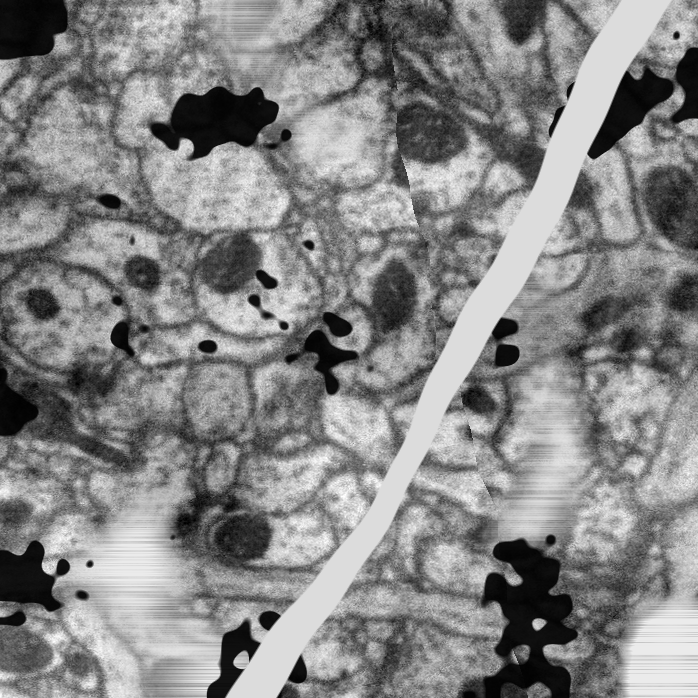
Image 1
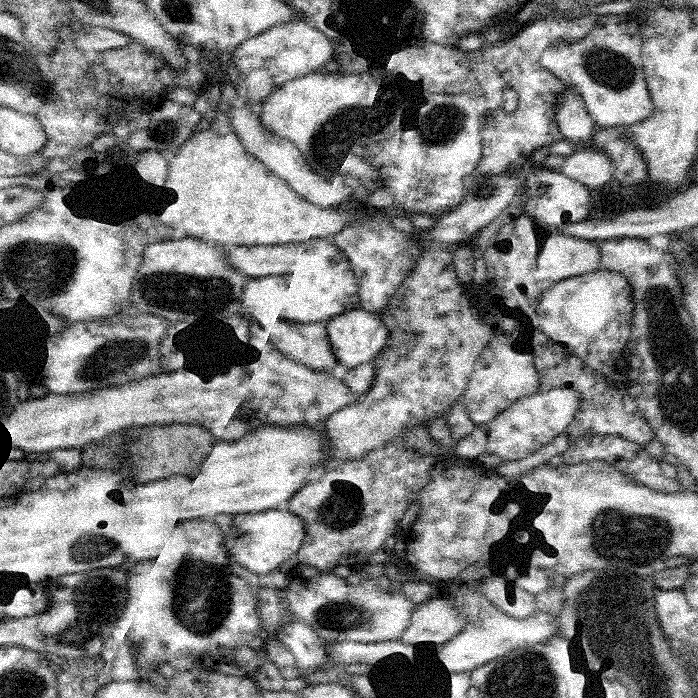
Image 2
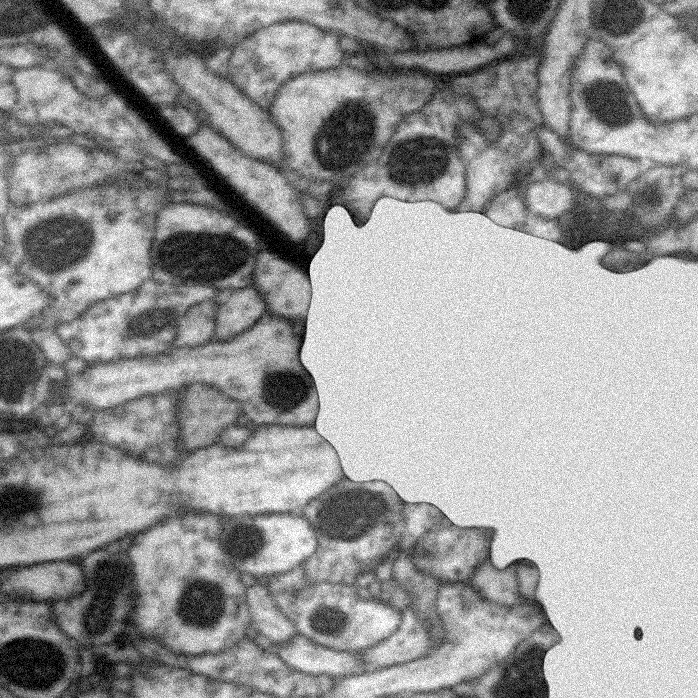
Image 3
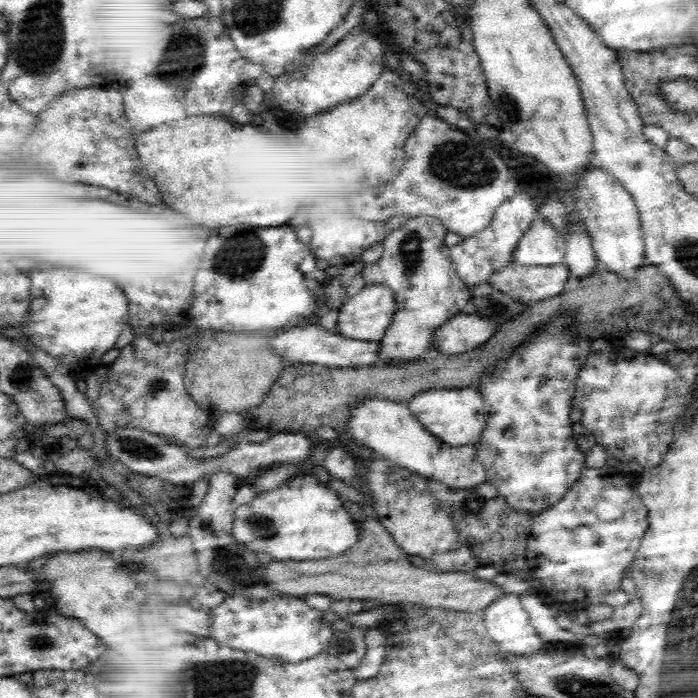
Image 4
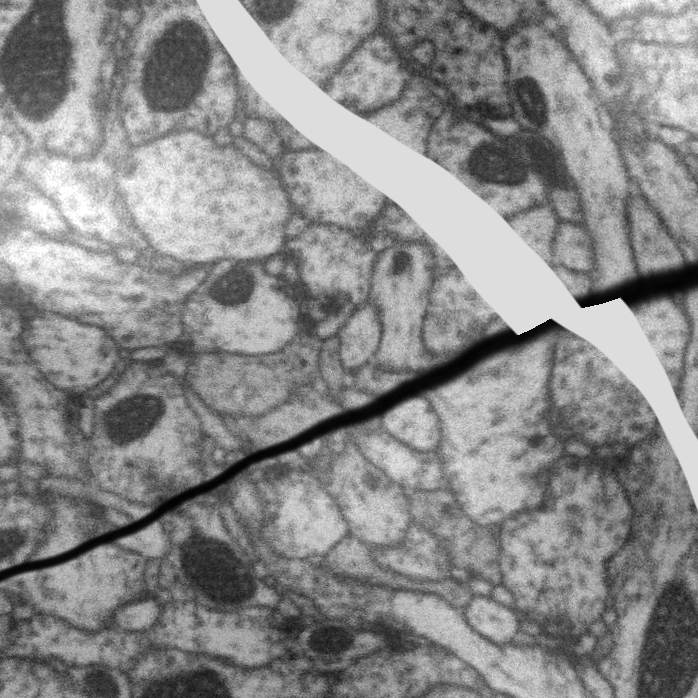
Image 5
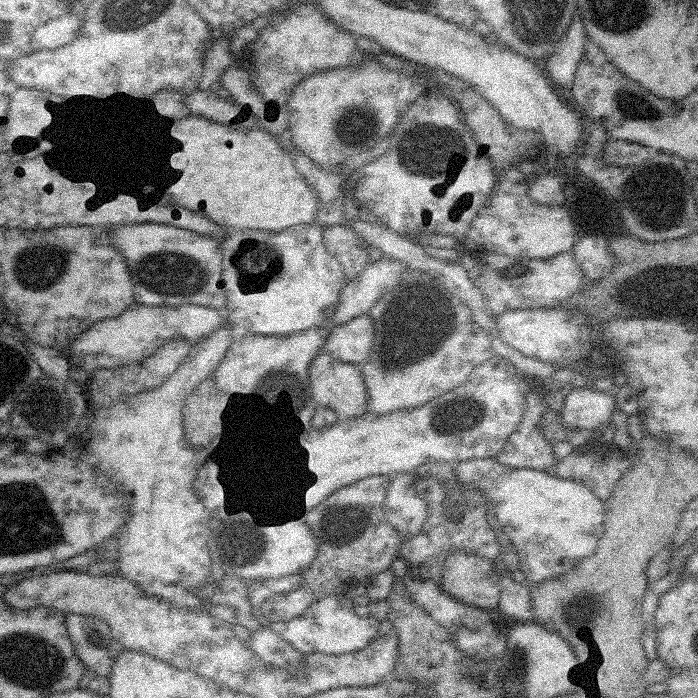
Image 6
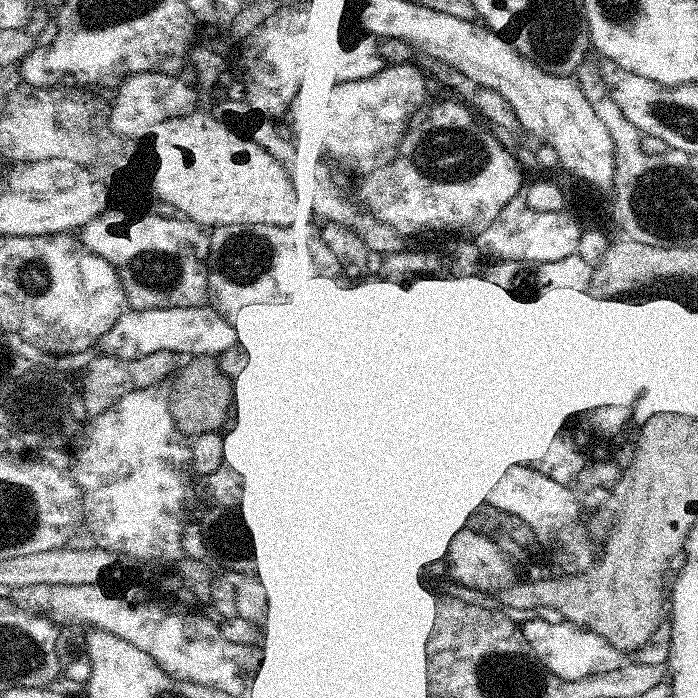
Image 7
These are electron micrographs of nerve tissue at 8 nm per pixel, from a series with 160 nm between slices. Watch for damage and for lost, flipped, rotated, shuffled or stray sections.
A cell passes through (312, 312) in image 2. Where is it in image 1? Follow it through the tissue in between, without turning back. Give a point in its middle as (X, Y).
(250, 284)

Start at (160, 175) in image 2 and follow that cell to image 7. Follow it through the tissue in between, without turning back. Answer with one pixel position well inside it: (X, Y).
(146, 98)

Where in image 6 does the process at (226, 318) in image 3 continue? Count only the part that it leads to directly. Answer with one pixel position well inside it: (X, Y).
(140, 445)

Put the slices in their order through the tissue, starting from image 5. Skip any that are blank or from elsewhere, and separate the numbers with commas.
5, 4, 1, 7, 6, 3, 2

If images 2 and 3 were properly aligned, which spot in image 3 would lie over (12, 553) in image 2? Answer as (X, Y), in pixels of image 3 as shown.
(26, 528)

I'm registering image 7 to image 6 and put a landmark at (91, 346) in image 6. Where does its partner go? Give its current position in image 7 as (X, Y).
(83, 346)

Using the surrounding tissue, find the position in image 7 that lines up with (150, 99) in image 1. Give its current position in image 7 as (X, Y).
(138, 87)

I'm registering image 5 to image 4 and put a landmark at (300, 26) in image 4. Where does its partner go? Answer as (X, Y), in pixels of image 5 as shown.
(320, 17)

